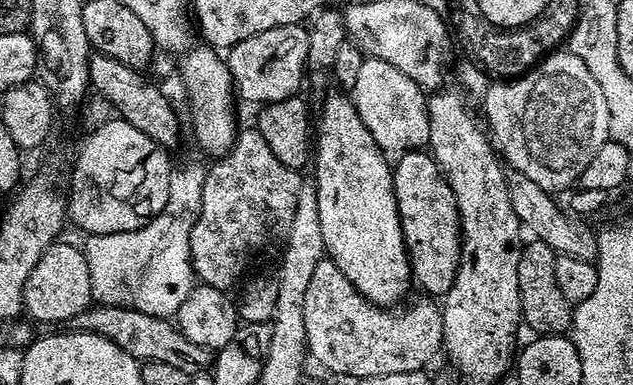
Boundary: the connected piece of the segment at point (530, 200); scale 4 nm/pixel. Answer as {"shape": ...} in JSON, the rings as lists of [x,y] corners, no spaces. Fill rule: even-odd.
{"shape":[[[510,168],[507,172],[506,183],[509,188],[509,199],[512,200],[513,211],[518,217],[518,239],[520,244],[543,242],[556,254],[573,254],[578,258],[592,261],[598,256],[596,230],[579,222],[578,218],[564,213],[557,207],[554,196],[547,190],[538,187],[537,183],[522,175],[517,169]]]}

